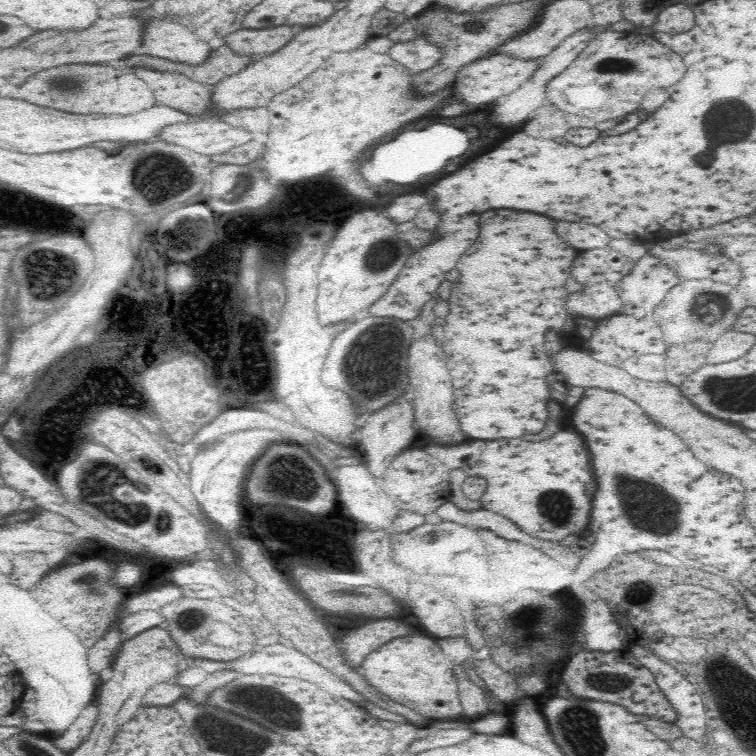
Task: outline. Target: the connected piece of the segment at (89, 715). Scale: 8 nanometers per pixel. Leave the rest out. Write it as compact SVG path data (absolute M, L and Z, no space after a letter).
M96 703L89 704L71 724L68 731L51 737L54 745L66 754L78 748L84 742L84 739L90 735L98 714L99 710Z

